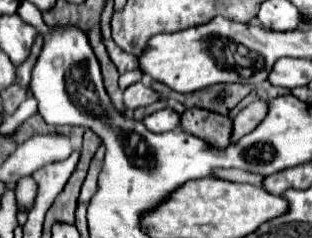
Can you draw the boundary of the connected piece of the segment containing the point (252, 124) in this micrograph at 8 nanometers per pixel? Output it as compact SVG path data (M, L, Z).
M254 101L246 109L242 109L234 117L234 137L232 137L232 141L238 141L240 137L254 131L262 123L266 113L268 113L268 101Z

